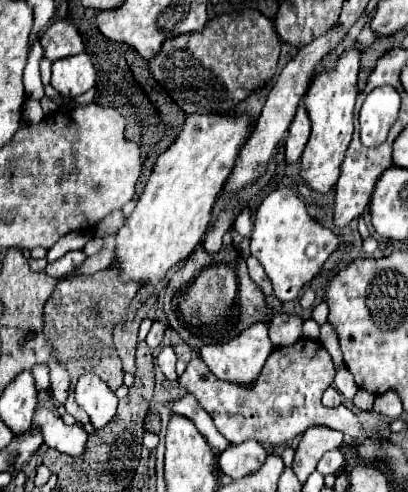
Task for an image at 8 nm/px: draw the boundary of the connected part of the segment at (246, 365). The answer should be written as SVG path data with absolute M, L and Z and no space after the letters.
M254 324L254 326L246 328L240 336L236 336L234 340L226 342L226 344L202 346L200 348L200 358L206 362L206 366L210 368L210 372L218 380L248 388L258 380L260 370L262 370L262 366L264 366L264 362L266 362L266 358L270 356L272 350L274 350L274 346L268 338L268 326L266 324Z

